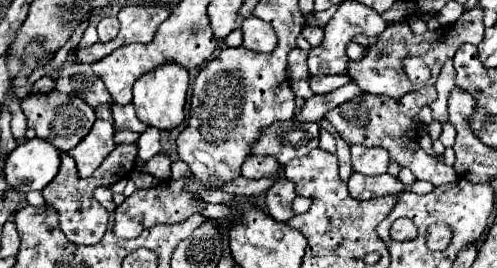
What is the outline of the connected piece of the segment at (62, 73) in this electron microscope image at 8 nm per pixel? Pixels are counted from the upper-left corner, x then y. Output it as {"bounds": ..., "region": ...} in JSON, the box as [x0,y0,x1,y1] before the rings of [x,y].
{"bounds":[54,62,112,108],"region":[[[66,62],[54,74],[54,90],[76,94],[92,108],[100,104],[112,104],[112,96],[108,94],[102,80],[92,72],[90,64],[74,64]]]}

